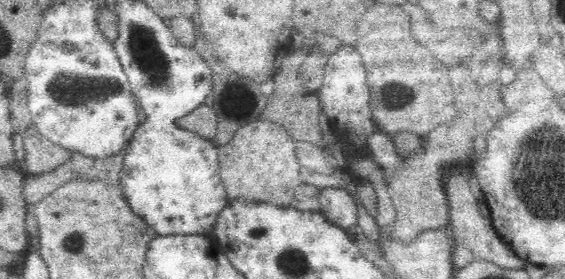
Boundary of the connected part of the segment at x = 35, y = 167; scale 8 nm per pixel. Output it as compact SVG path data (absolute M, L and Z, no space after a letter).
M27 134L25 136L25 148L27 148L25 168L31 174L51 172L71 158L67 149L63 150L57 144L45 142L45 138L39 136L39 134Z

